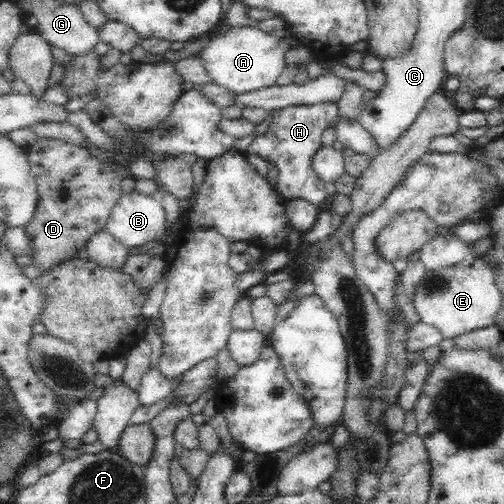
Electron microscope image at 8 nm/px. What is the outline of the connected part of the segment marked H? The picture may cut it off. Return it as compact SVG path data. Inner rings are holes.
M322 102L309 105L287 106L272 112L272 120L263 135L255 137L246 152L262 156L267 162L273 162L278 169L278 181L275 188L286 200L302 198L318 205L324 202L328 194L324 191L325 182L312 170L312 156L322 148L322 132L331 126L337 117L337 102Z

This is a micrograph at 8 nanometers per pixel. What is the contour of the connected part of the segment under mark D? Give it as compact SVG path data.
M38 137L35 144L26 147L25 154L37 184L38 200L32 220L23 229L33 248L31 264L40 268L40 272L48 273L58 264L74 259L76 252L86 246L92 234L105 230L110 213L123 193L120 188L123 175L110 169L110 164L101 162L85 148L60 139Z

